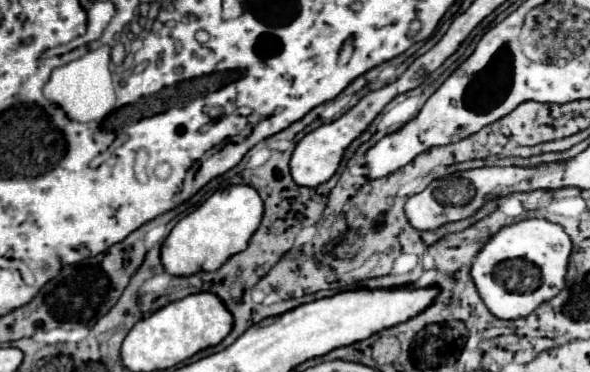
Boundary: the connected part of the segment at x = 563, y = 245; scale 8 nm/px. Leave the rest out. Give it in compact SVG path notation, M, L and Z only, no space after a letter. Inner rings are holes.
M525 219L503 227L493 239L489 239L473 261L471 277L487 309L497 319L521 319L565 289L571 251L571 237L561 225L547 219Z

